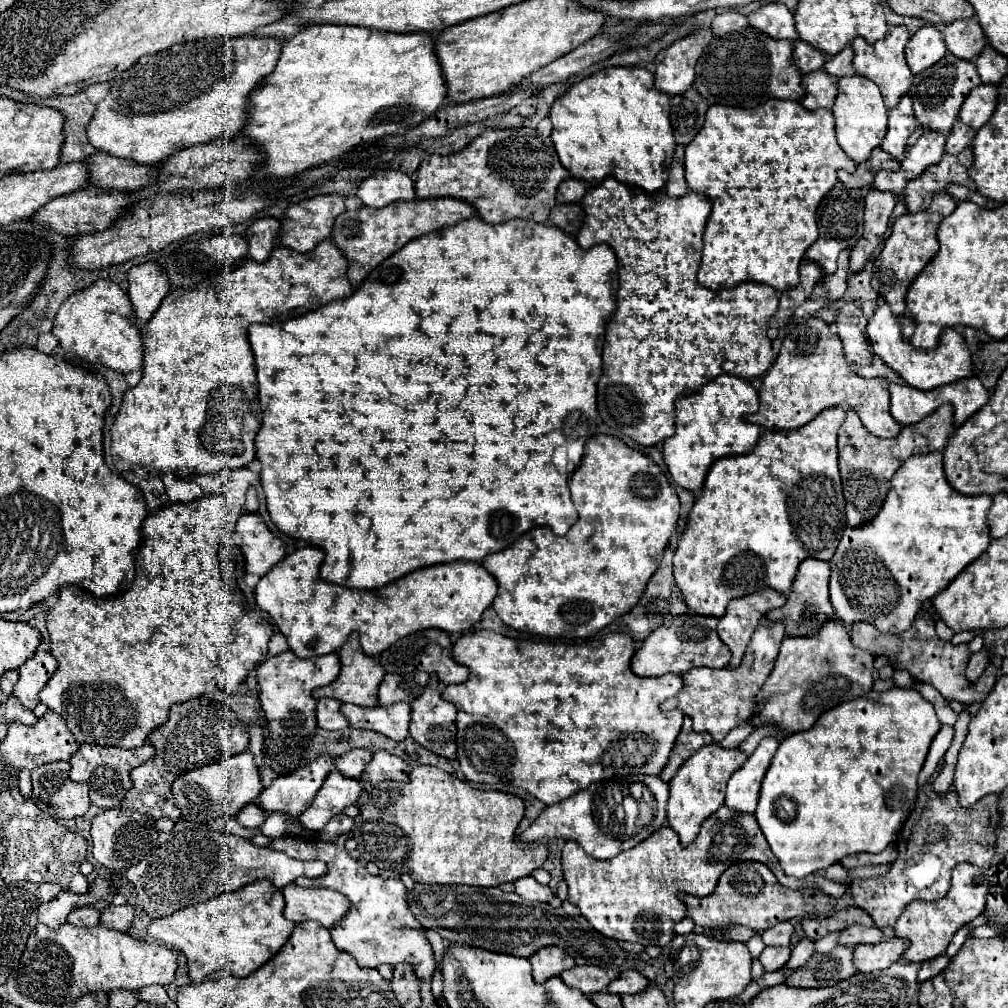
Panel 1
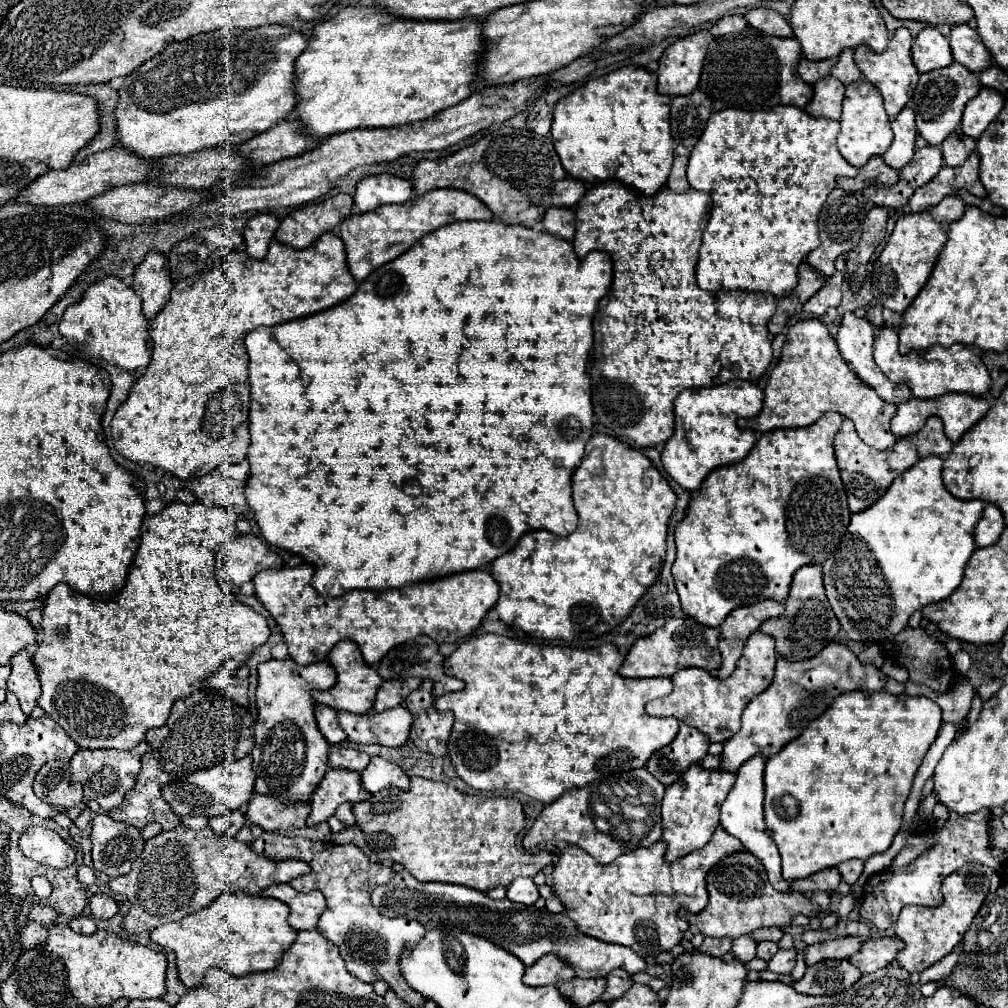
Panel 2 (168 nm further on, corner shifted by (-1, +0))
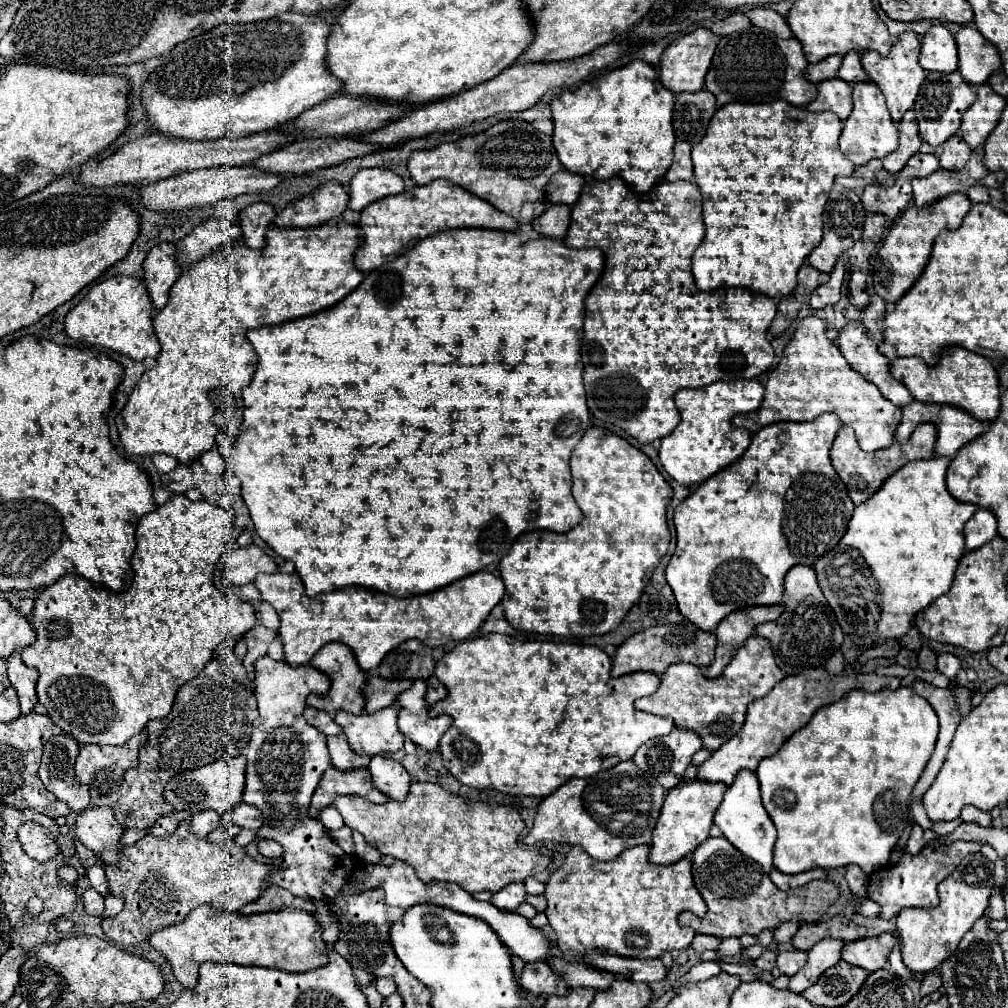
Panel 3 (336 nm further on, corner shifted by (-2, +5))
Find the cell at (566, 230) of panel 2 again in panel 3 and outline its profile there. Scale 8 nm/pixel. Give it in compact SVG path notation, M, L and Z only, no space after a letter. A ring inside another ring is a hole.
M548 205L548 209L532 223L532 229L544 237L562 241L568 225L570 225L570 207L564 205Z

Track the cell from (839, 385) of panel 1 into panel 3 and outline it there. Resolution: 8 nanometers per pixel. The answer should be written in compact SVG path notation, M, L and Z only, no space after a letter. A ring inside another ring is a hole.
M818 317L798 321L794 335L784 347L780 363L770 371L766 395L756 413L736 415L734 427L744 427L752 433L780 421L814 421L824 411L832 411L842 423L856 431L856 439L864 451L886 449L894 443L894 431L900 423L900 409L882 397L878 387L868 383L854 371L834 341L826 337L826 325Z

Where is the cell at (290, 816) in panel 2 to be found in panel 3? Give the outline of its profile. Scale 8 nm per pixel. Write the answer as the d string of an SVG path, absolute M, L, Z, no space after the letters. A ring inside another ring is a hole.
M238 803L230 813L226 813L222 817L222 825L238 825L242 829L260 829L260 809L254 805L246 805L246 803Z

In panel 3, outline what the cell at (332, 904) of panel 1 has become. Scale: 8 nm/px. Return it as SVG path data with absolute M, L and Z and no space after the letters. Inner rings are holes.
M270 885L256 901L248 903L246 907L240 909L240 913L250 915L250 913L264 913L264 911L278 911L278 909L302 909L308 913L316 913L316 905L306 899L306 897L294 897L288 889L282 889L278 885Z

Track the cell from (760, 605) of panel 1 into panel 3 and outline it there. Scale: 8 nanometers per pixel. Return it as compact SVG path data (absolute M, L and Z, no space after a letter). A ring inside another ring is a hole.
M760 605L760 607L748 607L744 611L734 611L726 619L720 621L716 627L716 659L706 671L706 677L714 679L718 677L724 667L732 661L734 653L744 645L744 641L754 633L756 625L766 621L776 621L780 613L784 611L782 605Z

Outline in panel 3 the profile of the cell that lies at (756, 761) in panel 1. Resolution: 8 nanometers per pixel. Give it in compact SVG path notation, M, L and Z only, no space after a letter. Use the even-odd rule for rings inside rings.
M740 771L740 775L736 775L734 783L728 787L728 791L724 795L722 805L718 807L718 811L714 815L714 823L722 829L724 837L738 851L742 851L748 859L754 859L756 863L760 863L766 873L772 871L772 867L774 867L772 849L774 849L774 841L776 841L776 827L762 807L760 783L758 783L754 771Z

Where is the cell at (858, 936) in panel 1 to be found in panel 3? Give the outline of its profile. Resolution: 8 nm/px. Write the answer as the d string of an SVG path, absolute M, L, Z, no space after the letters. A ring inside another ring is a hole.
M822 939L808 951L806 965L792 975L790 979L790 991L802 993L806 987L810 987L828 967L836 965L842 959L842 947L846 943L838 939Z

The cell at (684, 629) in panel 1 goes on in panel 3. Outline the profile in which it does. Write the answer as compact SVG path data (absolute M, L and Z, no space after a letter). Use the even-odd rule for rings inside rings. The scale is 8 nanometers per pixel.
M678 623L678 625L662 625L662 627L648 627L644 631L638 631L636 635L628 637L614 655L612 663L612 675L622 677L626 673L634 671L650 671L662 675L670 665L674 663L692 663L696 667L708 667L714 659L716 649L716 635L708 631L700 631L694 623Z

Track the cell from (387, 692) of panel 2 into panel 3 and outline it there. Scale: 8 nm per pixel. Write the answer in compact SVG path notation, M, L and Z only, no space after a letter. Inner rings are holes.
M370 677L368 687L364 689L366 695L366 711L374 713L382 707L388 707L396 701L396 697L412 685L412 679L384 679L384 677Z

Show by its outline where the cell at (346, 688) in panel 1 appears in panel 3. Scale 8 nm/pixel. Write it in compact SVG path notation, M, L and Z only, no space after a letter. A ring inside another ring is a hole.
M328 643L324 645L316 655L314 659L310 661L310 665L314 665L316 669L320 669L322 673L326 673L330 677L330 691L326 695L314 695L314 697L308 697L308 705L316 707L316 709L322 709L322 711L328 711L328 713L336 713L336 711L348 711L348 713L354 713L354 715L360 715L364 711L364 705L366 705L366 695L364 695L364 687L366 687L366 673L358 667L358 661L354 657L354 653L344 647L342 643Z

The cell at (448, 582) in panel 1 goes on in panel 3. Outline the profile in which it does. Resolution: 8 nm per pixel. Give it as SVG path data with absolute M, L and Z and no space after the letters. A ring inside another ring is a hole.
M478 571L438 591L412 597L394 597L364 587L338 589L336 595L306 597L304 583L298 573L256 575L254 585L258 587L262 599L276 609L282 621L278 635L284 641L286 663L308 665L316 651L320 651L328 641L340 641L354 651L358 665L364 671L378 667L390 649L412 637L430 647L448 647L468 639L474 631L478 631L492 607L504 597L502 579L490 571Z

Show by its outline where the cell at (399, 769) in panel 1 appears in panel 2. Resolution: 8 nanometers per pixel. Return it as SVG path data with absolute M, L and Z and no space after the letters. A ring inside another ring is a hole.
M371 758L369 766L361 772L361 782L363 782L363 788L371 794L385 788L399 788L399 790L409 788L407 774L385 758Z

